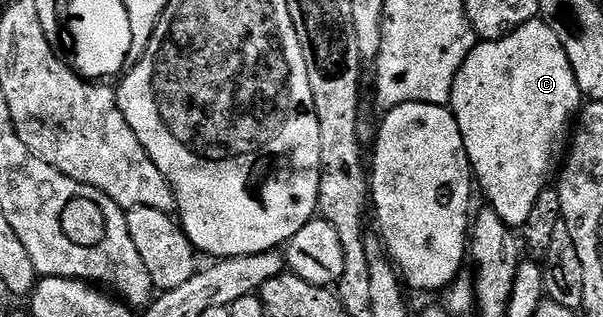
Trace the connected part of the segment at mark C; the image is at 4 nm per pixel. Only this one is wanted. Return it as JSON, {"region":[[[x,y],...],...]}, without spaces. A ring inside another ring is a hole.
{"region":[[[536,19],[499,41],[480,40],[459,68],[449,108],[457,119],[461,139],[465,139],[474,180],[478,188],[479,185],[483,188],[490,208],[495,209],[507,225],[526,225],[537,199],[548,188],[547,176],[555,165],[555,157],[562,158],[568,148],[573,122],[581,109],[579,84],[565,55],[565,47],[561,47],[561,39],[557,39],[546,21]]]}

